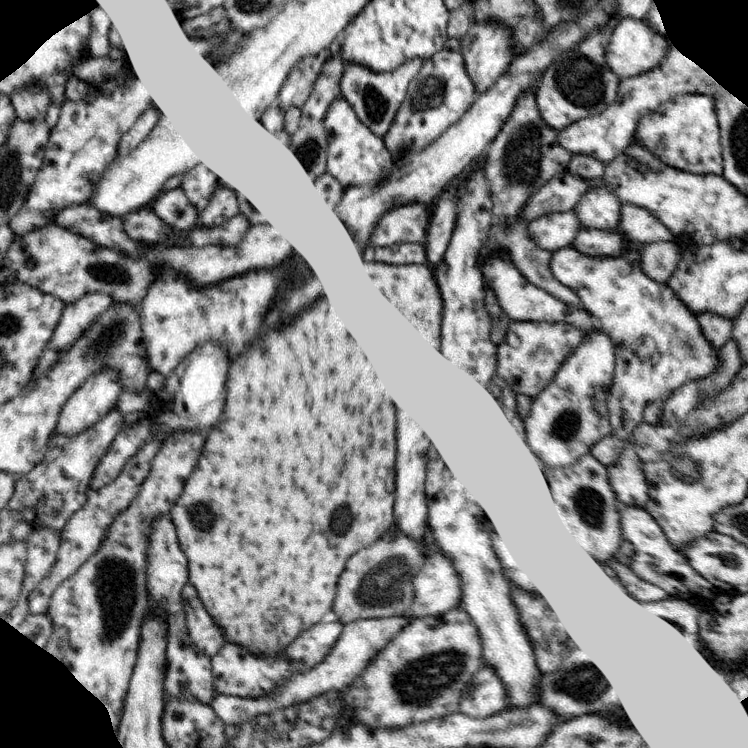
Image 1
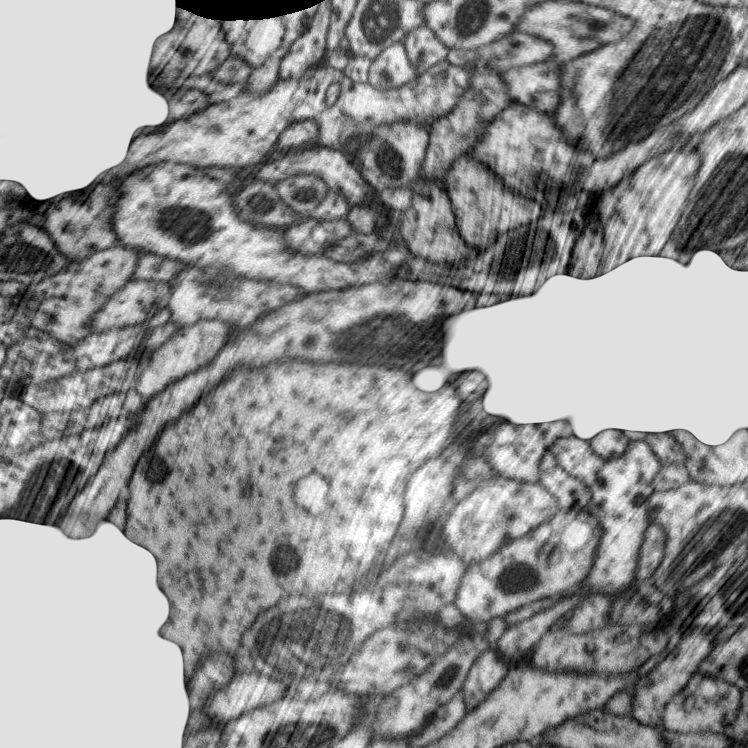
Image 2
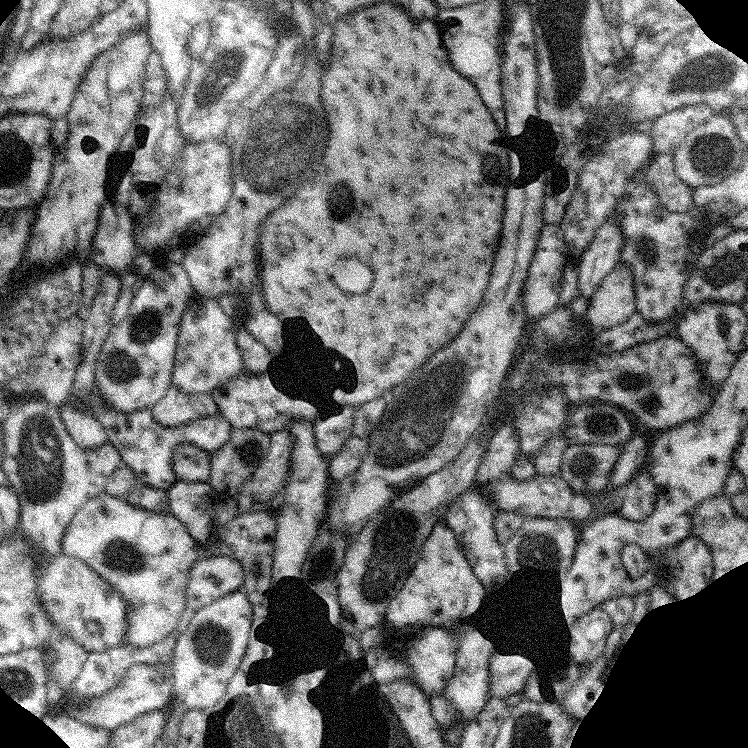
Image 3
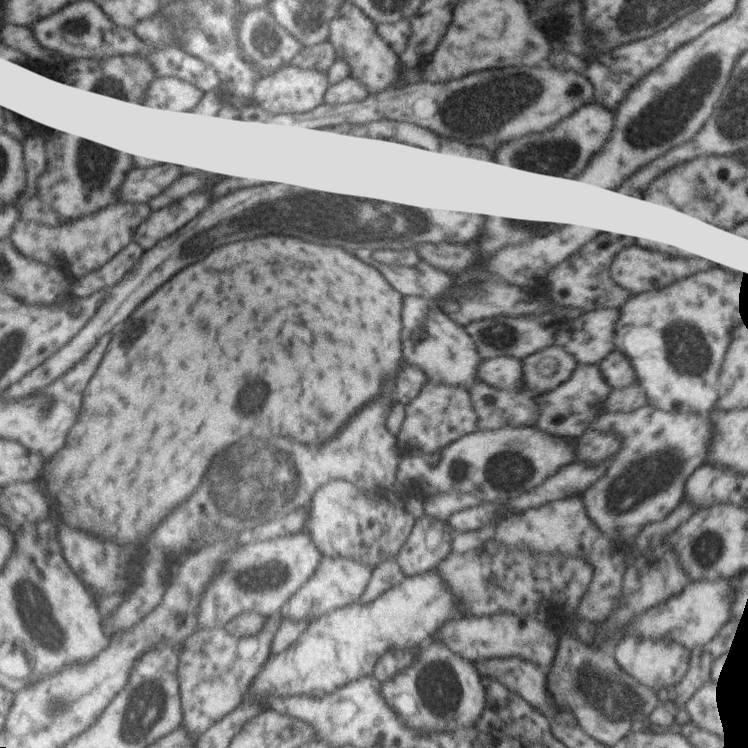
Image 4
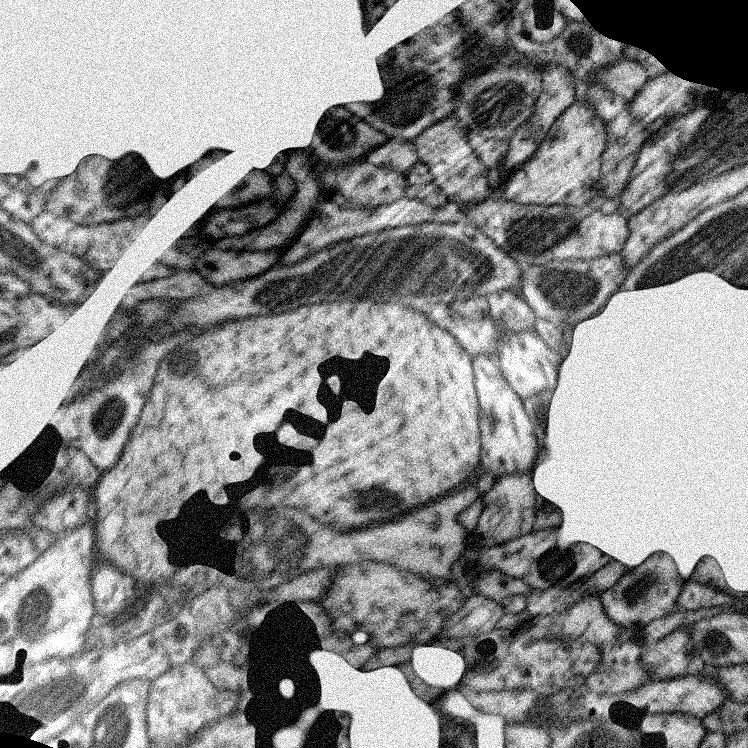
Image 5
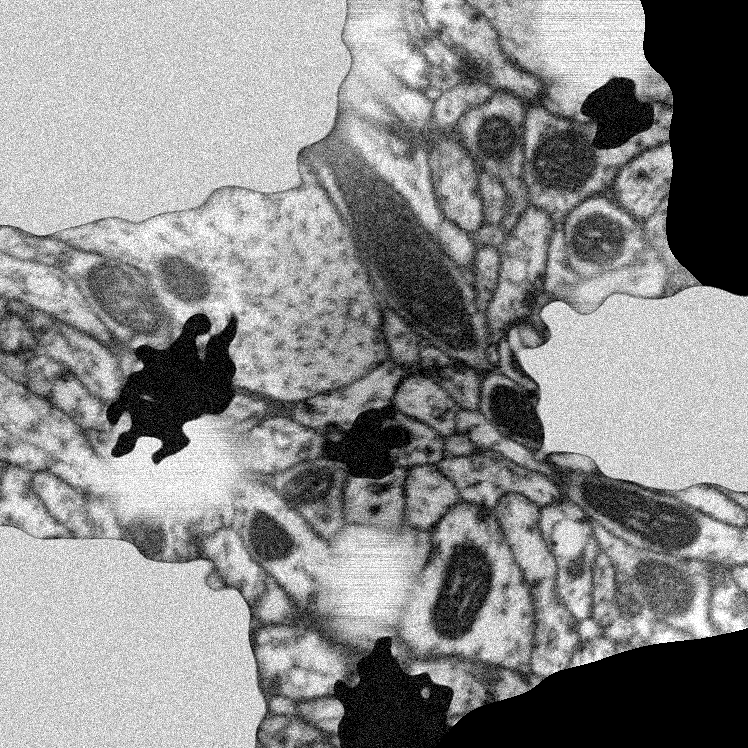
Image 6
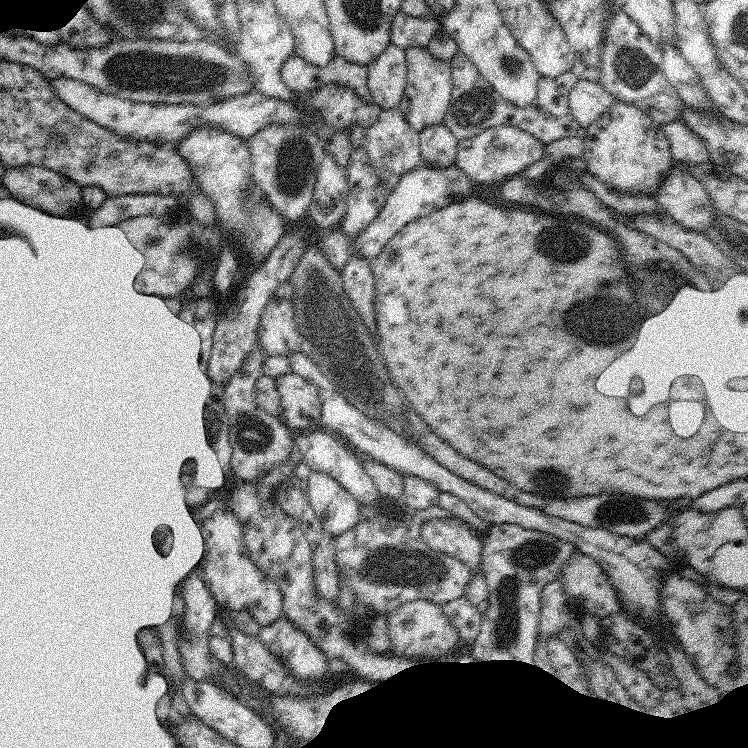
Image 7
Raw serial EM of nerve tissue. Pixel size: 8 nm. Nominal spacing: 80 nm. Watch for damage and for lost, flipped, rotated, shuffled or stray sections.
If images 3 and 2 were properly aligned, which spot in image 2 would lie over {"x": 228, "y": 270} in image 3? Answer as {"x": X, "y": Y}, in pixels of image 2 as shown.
{"x": 422, "y": 568}

